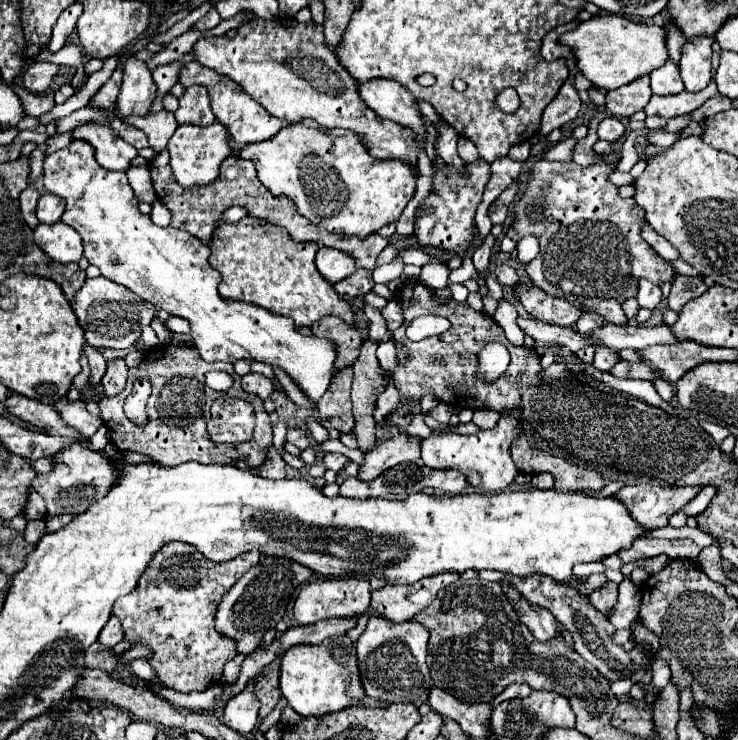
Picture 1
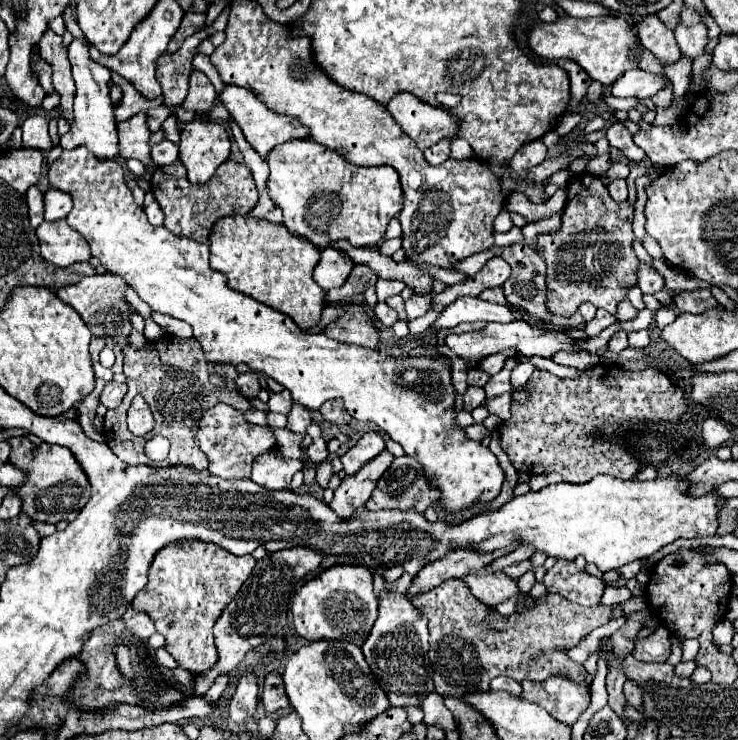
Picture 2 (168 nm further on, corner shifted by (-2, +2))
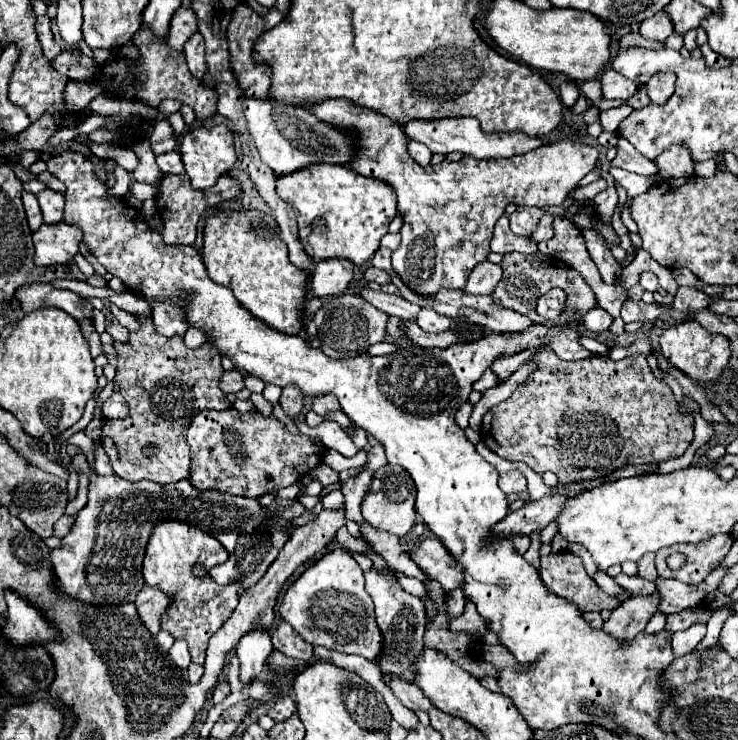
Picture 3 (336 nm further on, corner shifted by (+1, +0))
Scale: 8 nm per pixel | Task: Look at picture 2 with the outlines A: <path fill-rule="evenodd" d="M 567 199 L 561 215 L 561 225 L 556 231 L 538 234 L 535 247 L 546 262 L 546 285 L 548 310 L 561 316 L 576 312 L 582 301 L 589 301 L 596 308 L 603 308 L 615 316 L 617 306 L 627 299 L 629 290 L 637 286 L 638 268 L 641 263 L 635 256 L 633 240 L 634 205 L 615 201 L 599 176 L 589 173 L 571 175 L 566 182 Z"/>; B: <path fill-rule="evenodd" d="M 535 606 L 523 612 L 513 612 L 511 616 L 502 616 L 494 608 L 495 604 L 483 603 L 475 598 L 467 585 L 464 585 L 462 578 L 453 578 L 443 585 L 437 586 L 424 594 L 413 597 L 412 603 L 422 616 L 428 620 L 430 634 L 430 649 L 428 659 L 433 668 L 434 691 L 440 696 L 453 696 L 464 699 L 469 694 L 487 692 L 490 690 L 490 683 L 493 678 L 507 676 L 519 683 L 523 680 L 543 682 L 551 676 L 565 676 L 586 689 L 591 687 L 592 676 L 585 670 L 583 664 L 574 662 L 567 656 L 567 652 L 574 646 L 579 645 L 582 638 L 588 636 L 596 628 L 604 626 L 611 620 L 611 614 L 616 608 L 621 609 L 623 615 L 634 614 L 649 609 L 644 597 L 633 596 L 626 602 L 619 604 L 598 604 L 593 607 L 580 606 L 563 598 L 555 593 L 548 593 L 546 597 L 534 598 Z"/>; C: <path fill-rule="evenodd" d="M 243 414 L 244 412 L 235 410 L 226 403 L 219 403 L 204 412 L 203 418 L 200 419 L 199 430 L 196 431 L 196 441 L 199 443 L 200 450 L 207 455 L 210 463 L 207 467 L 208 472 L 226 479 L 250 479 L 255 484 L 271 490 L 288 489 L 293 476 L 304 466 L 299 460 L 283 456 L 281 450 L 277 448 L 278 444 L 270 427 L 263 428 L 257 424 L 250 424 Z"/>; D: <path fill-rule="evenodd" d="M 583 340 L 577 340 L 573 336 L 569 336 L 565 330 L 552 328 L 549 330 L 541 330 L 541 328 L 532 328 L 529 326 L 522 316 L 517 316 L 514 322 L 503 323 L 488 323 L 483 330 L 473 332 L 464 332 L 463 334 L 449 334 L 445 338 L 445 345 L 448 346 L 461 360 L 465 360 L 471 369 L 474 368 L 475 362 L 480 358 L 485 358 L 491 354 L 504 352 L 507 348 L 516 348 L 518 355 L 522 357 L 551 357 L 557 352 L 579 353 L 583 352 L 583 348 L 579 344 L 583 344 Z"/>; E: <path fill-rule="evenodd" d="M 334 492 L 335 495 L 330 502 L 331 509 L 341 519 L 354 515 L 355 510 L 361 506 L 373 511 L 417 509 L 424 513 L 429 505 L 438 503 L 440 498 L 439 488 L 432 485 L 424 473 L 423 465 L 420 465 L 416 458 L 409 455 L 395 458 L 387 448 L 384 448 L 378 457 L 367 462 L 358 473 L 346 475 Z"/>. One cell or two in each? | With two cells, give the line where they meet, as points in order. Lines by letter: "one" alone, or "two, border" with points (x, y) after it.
A: one
B: one
C: two, border (276, 447), (262, 453), (252, 463), (250, 478)
D: one
E: two, border (395, 458), (376, 481), (364, 505)

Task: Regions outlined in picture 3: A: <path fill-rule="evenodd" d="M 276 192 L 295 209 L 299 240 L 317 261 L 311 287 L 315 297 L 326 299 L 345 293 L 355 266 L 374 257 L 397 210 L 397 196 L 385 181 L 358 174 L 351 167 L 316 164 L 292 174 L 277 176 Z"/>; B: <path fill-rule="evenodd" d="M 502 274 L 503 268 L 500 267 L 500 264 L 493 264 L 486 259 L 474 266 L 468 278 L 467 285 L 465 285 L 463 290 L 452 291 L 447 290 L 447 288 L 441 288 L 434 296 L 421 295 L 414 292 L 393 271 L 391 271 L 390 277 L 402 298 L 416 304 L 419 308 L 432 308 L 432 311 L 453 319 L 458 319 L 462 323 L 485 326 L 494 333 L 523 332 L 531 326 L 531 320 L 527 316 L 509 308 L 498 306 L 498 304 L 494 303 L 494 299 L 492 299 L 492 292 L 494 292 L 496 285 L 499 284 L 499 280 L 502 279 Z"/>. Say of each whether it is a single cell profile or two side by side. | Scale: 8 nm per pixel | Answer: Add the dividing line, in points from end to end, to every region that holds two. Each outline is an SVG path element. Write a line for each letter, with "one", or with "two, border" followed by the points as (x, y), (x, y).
A: two, border (317, 261), (320, 259), (343, 258), (356, 265)
B: two, border (462, 290), (472, 294), (491, 295)

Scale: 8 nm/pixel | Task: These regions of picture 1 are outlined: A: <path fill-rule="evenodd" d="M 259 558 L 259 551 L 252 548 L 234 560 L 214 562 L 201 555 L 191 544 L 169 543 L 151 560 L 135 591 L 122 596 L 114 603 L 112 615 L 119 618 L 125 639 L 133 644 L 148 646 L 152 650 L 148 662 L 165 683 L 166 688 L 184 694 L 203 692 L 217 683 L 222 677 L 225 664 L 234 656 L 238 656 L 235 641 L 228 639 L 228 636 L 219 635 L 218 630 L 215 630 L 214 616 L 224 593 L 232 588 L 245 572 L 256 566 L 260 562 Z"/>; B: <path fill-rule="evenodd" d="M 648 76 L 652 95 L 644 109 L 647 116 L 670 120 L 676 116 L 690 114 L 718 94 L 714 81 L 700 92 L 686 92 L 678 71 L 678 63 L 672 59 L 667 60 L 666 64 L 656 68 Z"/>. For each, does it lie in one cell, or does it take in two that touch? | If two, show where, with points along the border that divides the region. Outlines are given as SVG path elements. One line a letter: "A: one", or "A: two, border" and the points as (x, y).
A: one
B: two, border (683, 88), (678, 93), (652, 95)

